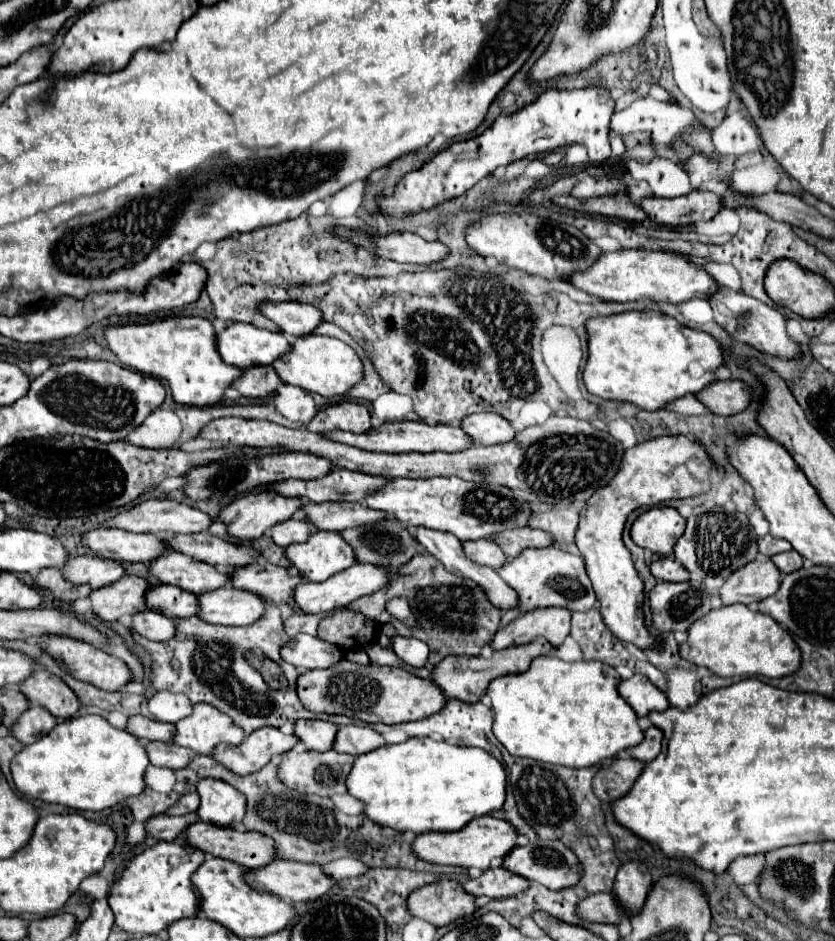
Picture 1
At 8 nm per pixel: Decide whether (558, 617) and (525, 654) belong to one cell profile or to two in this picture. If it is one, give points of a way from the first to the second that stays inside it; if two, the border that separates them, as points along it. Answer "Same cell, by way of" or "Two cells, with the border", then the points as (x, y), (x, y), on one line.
Two cells, with the border (495, 651), (529, 644), (529, 642), (540, 638), (548, 640), (549, 644), (552, 644), (554, 649), (556, 649)

